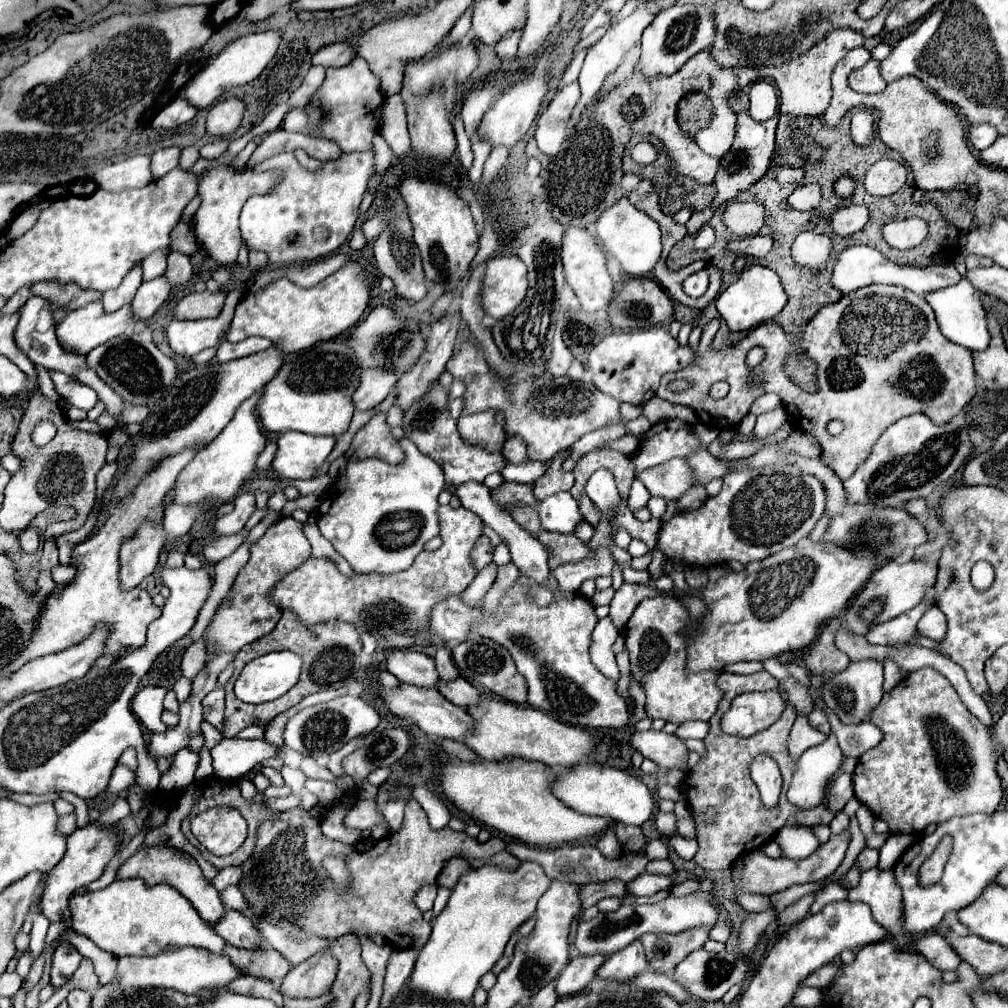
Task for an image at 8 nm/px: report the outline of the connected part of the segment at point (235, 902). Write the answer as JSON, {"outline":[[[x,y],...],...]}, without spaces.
{"outline":[[[229,886],[223,890],[223,902],[227,908],[233,908],[237,912],[245,912],[245,906],[247,906],[247,900],[237,886]]]}

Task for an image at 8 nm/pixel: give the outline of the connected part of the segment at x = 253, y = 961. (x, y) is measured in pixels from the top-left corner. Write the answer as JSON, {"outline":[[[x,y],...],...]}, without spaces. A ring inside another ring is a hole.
{"outline":[[[231,944],[225,946],[225,956],[241,968],[249,976],[257,978],[267,978],[273,982],[279,982],[285,978],[285,974],[291,970],[291,964],[273,948],[255,948],[255,950],[245,950],[245,948],[235,948]]]}

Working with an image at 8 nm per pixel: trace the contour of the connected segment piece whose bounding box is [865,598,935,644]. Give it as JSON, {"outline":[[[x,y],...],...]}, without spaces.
{"outline":[[[927,598],[921,604],[917,604],[915,608],[911,608],[909,612],[905,612],[905,614],[893,618],[893,620],[889,620],[889,622],[883,622],[883,624],[873,626],[865,634],[867,642],[869,644],[899,644],[899,642],[909,640],[915,634],[915,630],[917,630],[919,618],[933,604],[935,604],[935,598]]]}

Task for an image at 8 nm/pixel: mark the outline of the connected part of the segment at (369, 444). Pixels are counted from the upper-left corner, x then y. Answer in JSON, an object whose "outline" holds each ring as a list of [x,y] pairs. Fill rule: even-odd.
{"outline":[[[377,414],[355,434],[345,458],[349,462],[357,462],[365,458],[379,458],[389,464],[401,464],[405,460],[405,454],[399,442],[393,438],[385,422],[385,414]]]}

